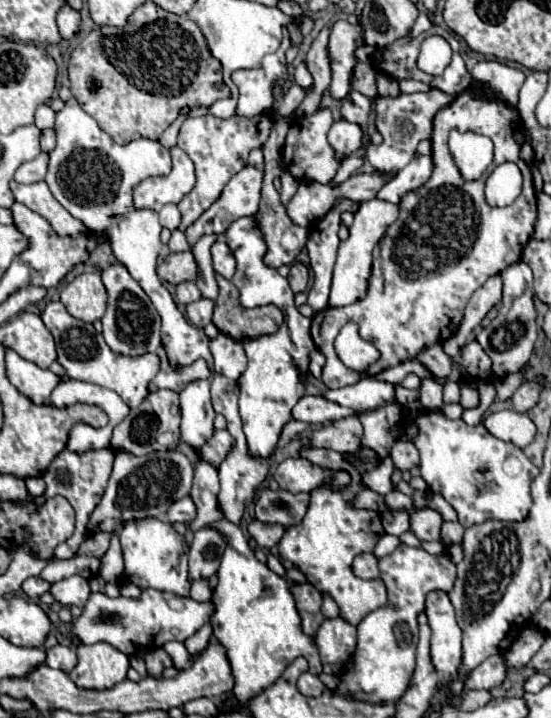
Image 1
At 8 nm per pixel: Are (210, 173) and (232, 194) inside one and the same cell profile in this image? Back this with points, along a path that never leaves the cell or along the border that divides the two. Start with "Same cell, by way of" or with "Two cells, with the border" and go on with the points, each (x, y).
Two cells, with the border (184, 232), (187, 230), (187, 227), (190, 227), (197, 221), (217, 201), (225, 185), (247, 163)

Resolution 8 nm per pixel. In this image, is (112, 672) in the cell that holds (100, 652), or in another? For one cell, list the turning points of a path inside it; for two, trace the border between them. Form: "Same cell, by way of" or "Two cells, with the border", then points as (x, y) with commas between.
Same cell, by way of (106, 663)

